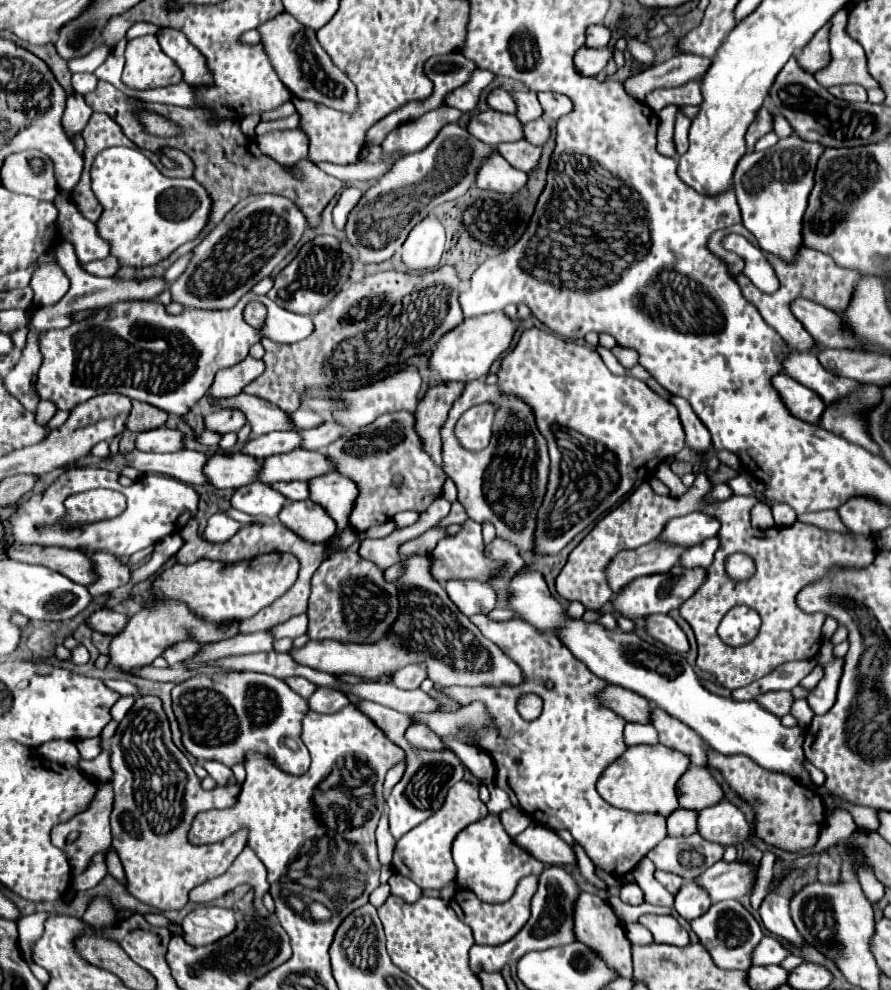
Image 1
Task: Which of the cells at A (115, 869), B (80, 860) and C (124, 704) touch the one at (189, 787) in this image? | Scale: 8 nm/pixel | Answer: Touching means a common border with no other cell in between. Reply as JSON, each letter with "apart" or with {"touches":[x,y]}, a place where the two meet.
{"A":{"touches":[121,865]},"B":{"touches":[111,812]},"C":{"touches":[128,710]}}

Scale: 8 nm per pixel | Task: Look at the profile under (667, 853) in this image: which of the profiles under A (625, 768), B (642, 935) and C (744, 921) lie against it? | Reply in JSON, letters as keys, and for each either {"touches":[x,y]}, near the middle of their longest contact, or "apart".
{"A":"apart","B":"apart","C":"apart"}

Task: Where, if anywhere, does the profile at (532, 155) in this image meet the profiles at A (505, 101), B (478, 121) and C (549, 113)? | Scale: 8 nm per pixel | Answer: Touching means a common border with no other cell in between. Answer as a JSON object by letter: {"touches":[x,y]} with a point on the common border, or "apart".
{"A":"apart","B":{"touches":[509,141]},"C":"apart"}

